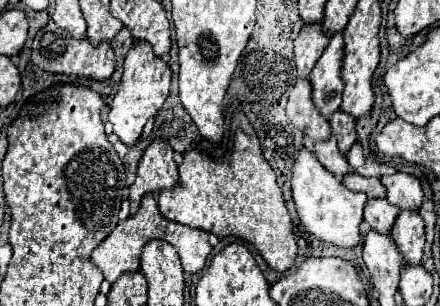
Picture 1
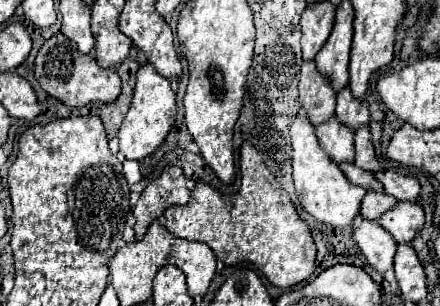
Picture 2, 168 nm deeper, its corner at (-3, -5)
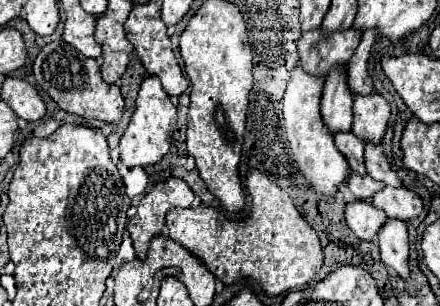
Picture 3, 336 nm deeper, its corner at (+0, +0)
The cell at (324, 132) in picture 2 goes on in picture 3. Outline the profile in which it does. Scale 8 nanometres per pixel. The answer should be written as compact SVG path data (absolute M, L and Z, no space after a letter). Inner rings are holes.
M333 69L333 73L327 77L321 97L321 117L325 127L337 135L341 131L351 131L353 121L353 93L349 93L349 87L345 85L345 71Z

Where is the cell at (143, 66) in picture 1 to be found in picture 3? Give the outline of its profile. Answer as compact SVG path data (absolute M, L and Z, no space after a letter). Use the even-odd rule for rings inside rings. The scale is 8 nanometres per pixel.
M147 75L141 83L131 121L119 143L123 165L125 167L135 167L135 165L145 167L145 165L157 163L171 147L171 133L175 131L175 123L177 123L177 107L171 103L171 97L165 93L159 77Z

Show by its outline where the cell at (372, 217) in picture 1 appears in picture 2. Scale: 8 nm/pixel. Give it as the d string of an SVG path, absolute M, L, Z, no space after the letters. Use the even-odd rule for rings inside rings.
M366 192L362 206L360 206L360 214L368 220L380 220L380 214L384 214L394 204L396 204L396 198L384 192Z

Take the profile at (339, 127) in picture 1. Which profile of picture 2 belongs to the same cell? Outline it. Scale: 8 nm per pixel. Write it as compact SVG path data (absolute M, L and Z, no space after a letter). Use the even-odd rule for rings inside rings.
M350 86L338 92L338 106L336 106L336 116L340 122L350 126L352 130L366 126L370 122L370 110L366 100L358 100L352 96Z

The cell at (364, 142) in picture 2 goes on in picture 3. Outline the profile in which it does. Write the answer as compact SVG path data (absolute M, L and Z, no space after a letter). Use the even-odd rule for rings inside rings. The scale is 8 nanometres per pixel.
M371 93L367 97L355 97L353 135L365 143L377 145L385 135L389 113L389 103L377 93Z

